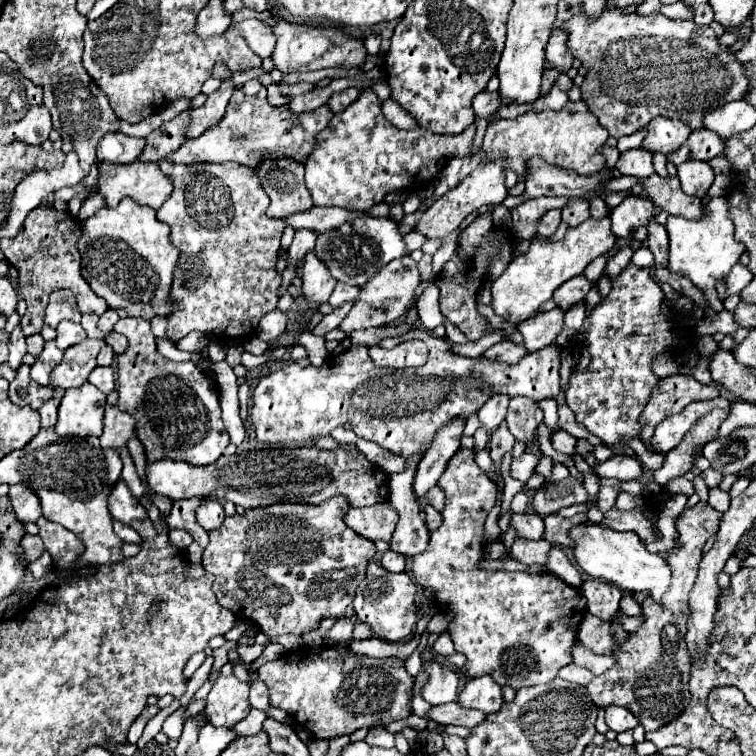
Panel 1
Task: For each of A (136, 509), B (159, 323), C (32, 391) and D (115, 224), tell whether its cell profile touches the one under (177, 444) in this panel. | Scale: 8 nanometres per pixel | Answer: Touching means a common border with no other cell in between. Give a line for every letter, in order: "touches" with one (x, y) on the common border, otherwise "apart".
A: apart
B: touches (151, 330)
C: apart
D: touches (139, 317)

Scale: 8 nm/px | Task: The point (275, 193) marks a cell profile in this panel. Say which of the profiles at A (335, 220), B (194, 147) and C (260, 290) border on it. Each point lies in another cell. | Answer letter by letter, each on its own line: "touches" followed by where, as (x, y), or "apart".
A: touches (299, 212)
B: touches (279, 158)
C: touches (268, 197)

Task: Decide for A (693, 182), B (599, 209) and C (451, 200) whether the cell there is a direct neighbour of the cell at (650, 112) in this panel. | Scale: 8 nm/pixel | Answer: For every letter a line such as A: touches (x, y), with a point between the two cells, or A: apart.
A: apart
B: apart
C: touches (595, 117)

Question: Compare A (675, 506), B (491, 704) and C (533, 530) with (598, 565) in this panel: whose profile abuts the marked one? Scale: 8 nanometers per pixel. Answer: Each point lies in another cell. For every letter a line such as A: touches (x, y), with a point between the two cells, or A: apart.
A: touches (651, 552)
B: apart
C: apart

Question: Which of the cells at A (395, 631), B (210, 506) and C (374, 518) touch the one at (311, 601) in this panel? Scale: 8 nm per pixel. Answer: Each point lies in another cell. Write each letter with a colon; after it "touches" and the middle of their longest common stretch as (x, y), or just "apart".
A: touches (357, 588)
B: touches (219, 526)
C: touches (354, 530)

